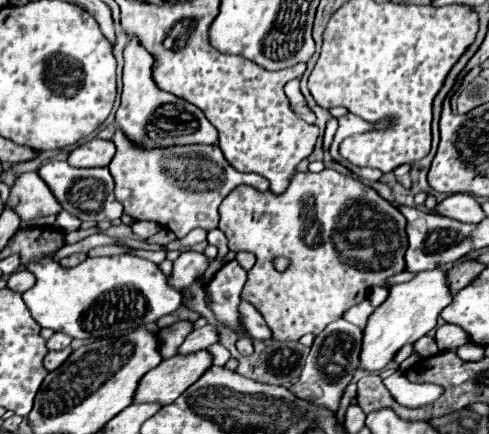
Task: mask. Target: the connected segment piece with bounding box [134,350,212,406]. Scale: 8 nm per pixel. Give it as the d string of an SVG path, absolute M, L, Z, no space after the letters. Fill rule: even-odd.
M200 350L188 356L172 356L162 360L158 368L150 370L142 376L142 384L138 384L138 396L134 396L136 404L172 404L190 384L194 384L206 368L210 368L212 356L208 350Z

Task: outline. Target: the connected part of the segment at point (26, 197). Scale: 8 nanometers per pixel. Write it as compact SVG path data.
M26 172L16 178L14 186L10 188L6 208L14 210L24 222L42 216L52 216L62 210L50 188L36 172Z

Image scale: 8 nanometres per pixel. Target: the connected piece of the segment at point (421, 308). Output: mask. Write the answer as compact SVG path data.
M436 270L418 272L416 278L404 284L396 284L390 288L390 296L372 312L362 336L362 352L360 352L360 366L366 372L382 372L386 364L390 364L396 352L404 344L414 344L418 338L428 334L442 312L452 302L452 294L448 290L446 274Z

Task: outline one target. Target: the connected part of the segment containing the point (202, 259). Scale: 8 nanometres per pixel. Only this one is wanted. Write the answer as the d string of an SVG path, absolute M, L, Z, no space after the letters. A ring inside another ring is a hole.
M194 250L182 252L178 260L174 260L174 270L168 280L176 290L182 290L190 286L198 276L202 276L208 264L210 264L210 258L206 258L204 252L194 252Z

